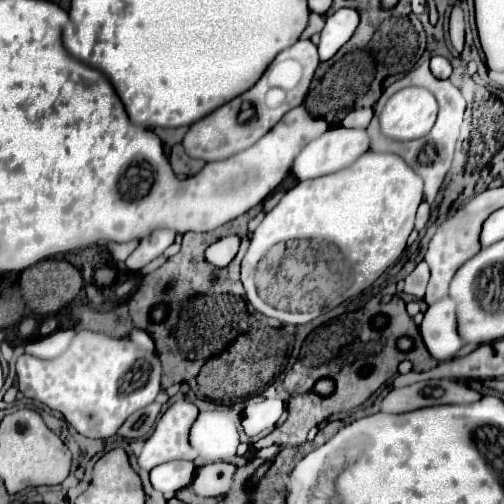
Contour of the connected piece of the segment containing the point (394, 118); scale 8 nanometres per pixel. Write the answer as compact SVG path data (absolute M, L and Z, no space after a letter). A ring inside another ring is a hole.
M406 87L394 93L380 113L382 133L396 141L424 137L438 113L438 103L428 89Z

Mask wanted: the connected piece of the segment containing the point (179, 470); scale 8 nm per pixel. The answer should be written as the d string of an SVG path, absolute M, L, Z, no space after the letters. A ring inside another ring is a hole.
M170 461L150 471L150 483L160 493L176 493L192 483L194 469L192 461Z

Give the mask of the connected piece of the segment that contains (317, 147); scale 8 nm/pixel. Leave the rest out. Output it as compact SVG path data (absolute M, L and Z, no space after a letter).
M332 127L328 129L324 135L320 135L318 139L310 141L302 153L296 157L294 161L294 167L292 167L292 173L300 179L300 181L306 181L306 179L314 179L314 177L322 177L322 175L330 175L330 173L336 173L344 167L350 167L362 153L368 151L368 133L366 129L346 129L346 127Z

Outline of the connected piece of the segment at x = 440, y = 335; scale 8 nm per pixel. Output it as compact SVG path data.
M444 297L428 307L420 323L422 339L430 355L438 361L448 361L464 345L456 333L456 311L452 299Z

